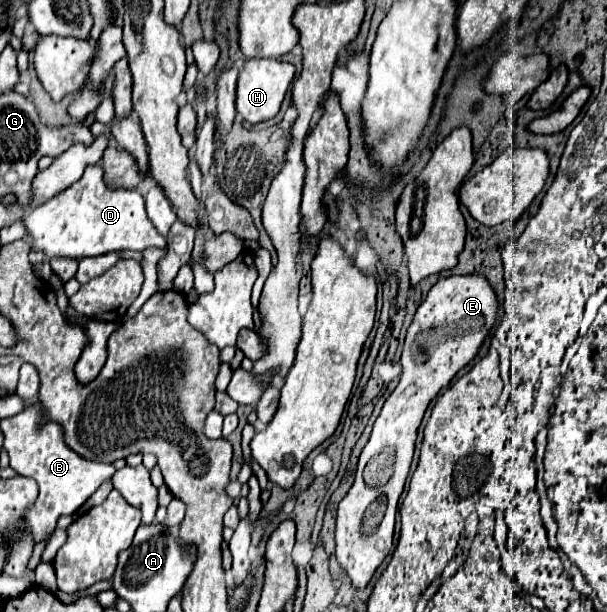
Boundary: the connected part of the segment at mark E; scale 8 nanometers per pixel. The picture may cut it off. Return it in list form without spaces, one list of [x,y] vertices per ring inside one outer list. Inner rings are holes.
[[[481,273],[451,275],[439,279],[431,287],[427,299],[419,305],[405,337],[405,347],[401,355],[401,367],[403,367],[401,381],[385,401],[373,425],[371,439],[363,447],[363,453],[359,457],[355,483],[351,485],[349,493],[343,497],[337,509],[335,557],[343,567],[343,571],[349,575],[355,589],[365,589],[369,585],[377,567],[385,561],[385,557],[393,547],[397,501],[407,481],[415,439],[417,439],[417,427],[421,425],[427,405],[443,387],[449,385],[449,381],[457,375],[459,369],[463,369],[471,359],[475,359],[479,347],[489,335],[489,329],[497,321],[497,311],[499,311],[497,295],[489,279]],[[379,495],[387,497],[385,517],[373,535],[363,537],[361,535],[363,513]]]

